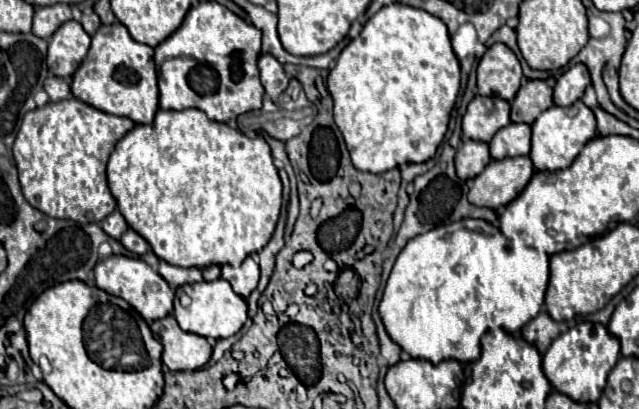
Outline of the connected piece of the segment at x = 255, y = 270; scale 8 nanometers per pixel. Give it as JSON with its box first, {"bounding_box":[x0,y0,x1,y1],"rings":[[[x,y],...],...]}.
{"bounding_box":[221,257,259,297],"rings":[[[247,257],[239,267],[231,267],[231,265],[223,265],[221,267],[223,271],[223,279],[227,279],[233,287],[233,291],[241,297],[249,297],[249,293],[257,287],[259,283],[259,265]]]}

